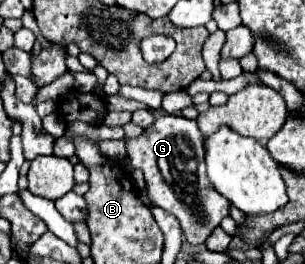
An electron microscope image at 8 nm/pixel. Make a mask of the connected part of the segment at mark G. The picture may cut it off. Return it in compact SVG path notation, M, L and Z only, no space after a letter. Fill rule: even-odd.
M163 114L139 138L125 140L125 144L131 166L141 168L145 174L151 202L175 214L183 228L185 240L193 246L201 246L221 224L221 220L229 216L231 204L221 194L217 194L217 190L213 190L213 184L207 178L205 146L203 136L197 130L197 122L183 116Z

